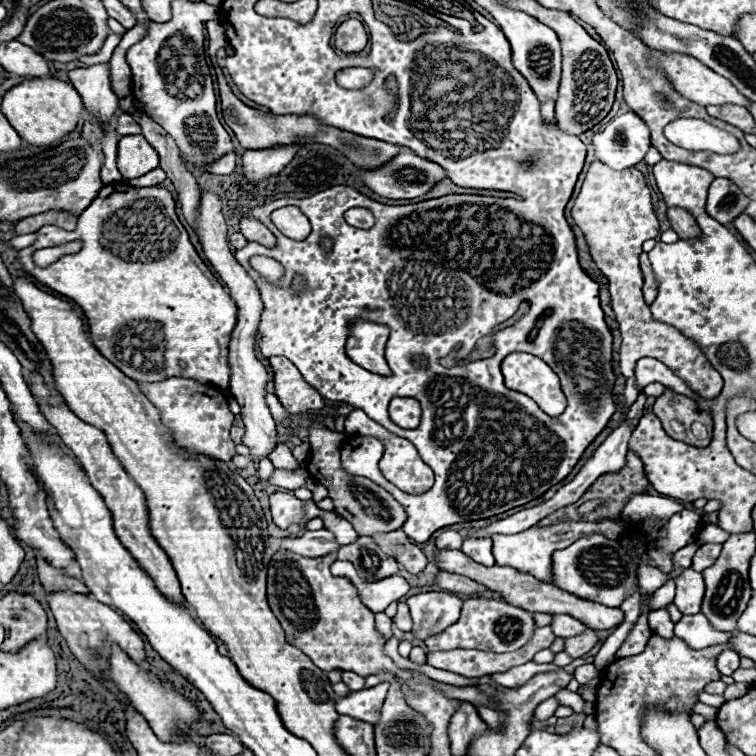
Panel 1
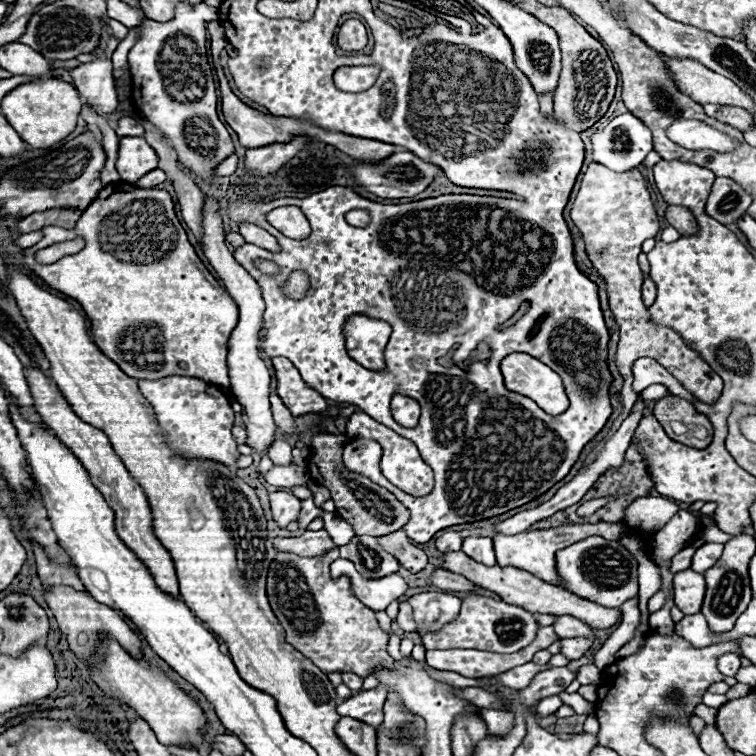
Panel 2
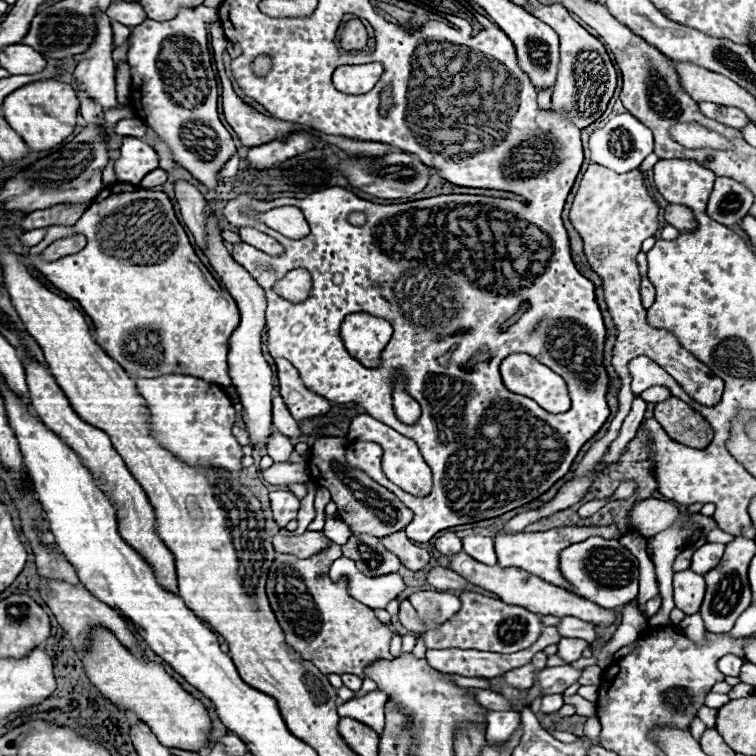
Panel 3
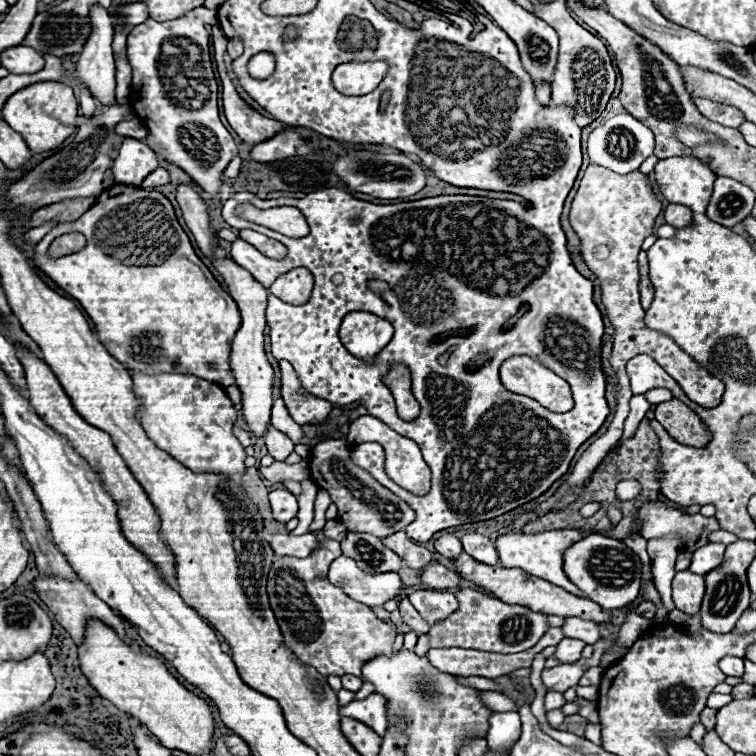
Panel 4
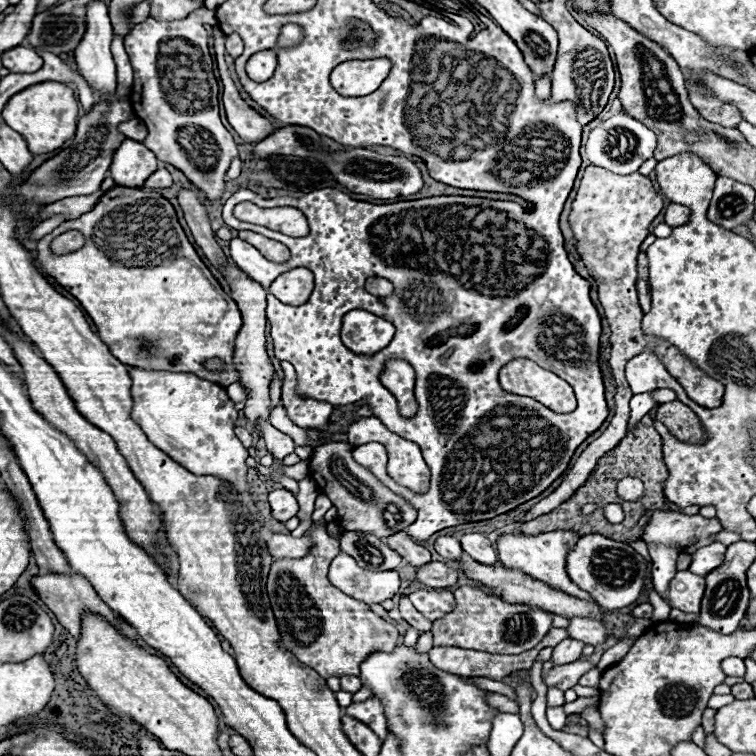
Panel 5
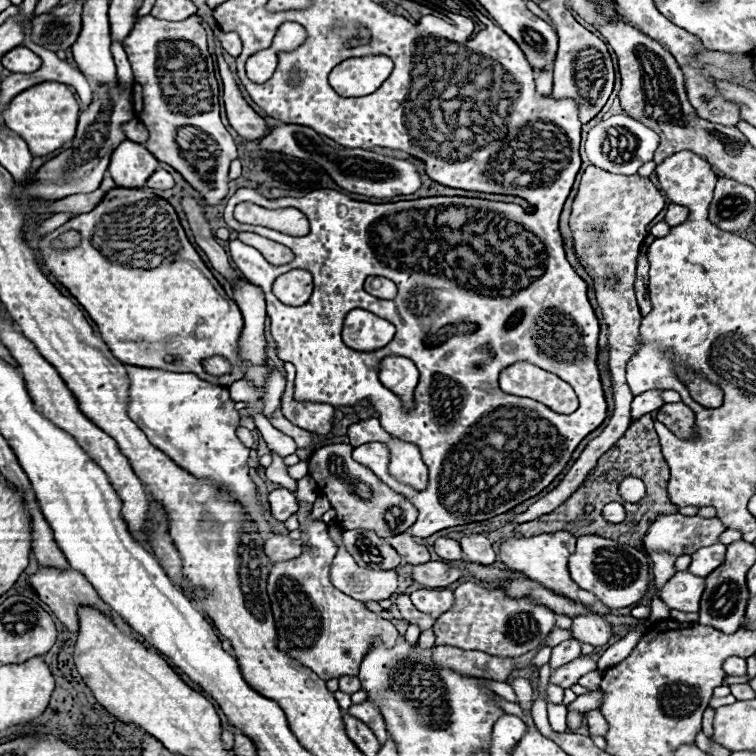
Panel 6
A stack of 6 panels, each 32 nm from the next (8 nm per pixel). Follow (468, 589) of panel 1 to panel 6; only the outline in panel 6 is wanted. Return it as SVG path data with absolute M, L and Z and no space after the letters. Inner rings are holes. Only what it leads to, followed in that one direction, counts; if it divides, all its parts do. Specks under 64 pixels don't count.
M424 562L412 566L412 578L414 582L426 586L426 588L446 588L460 580L462 570L452 568L444 562Z

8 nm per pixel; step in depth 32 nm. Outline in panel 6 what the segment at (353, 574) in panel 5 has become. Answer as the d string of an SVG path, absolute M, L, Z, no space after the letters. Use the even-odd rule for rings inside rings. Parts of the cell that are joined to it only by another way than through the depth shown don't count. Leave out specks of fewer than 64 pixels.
M332 524L328 530L330 538L338 546L338 554L332 564L330 578L334 586L360 602L380 602L396 594L398 580L394 570L366 570L360 568L342 544L342 528Z

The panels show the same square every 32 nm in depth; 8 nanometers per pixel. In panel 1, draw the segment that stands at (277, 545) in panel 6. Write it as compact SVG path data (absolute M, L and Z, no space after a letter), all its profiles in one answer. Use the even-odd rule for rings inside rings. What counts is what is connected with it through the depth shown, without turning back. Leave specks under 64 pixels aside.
M326 528L314 530L314 532L306 530L302 536L296 536L296 538L280 538L282 550L290 550L290 552L296 552L296 554L308 556L308 558L336 552L338 546L340 544L334 540L334 536Z

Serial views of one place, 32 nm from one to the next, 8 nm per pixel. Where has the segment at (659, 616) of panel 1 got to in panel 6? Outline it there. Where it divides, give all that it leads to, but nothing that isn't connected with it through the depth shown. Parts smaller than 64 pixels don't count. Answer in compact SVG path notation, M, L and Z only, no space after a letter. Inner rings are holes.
M650 554L650 556L656 562L654 564L654 580L656 580L658 588L662 588L662 582L666 582L670 576L676 574L676 570L674 570L676 558L670 554Z

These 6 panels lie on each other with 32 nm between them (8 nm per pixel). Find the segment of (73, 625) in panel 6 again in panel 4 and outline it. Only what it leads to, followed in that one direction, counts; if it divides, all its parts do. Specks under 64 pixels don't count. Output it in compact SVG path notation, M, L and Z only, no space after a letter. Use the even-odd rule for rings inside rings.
M44 576L44 578L36 578L36 580L34 580L34 588L36 588L38 596L44 600L44 604L54 612L58 624L72 636L72 640L74 640L76 644L82 642L84 624L86 624L88 618L98 618L98 620L106 622L110 628L114 628L114 630L118 632L118 636L120 636L122 640L132 642L132 640L126 636L126 632L124 632L124 626L122 626L124 620L122 620L118 614L114 614L114 610L112 610L108 604L104 604L102 600L98 600L98 596L94 596L94 592L88 588L88 584L82 582L80 578L76 578L76 580L66 580L66 578L56 578L56 576Z

